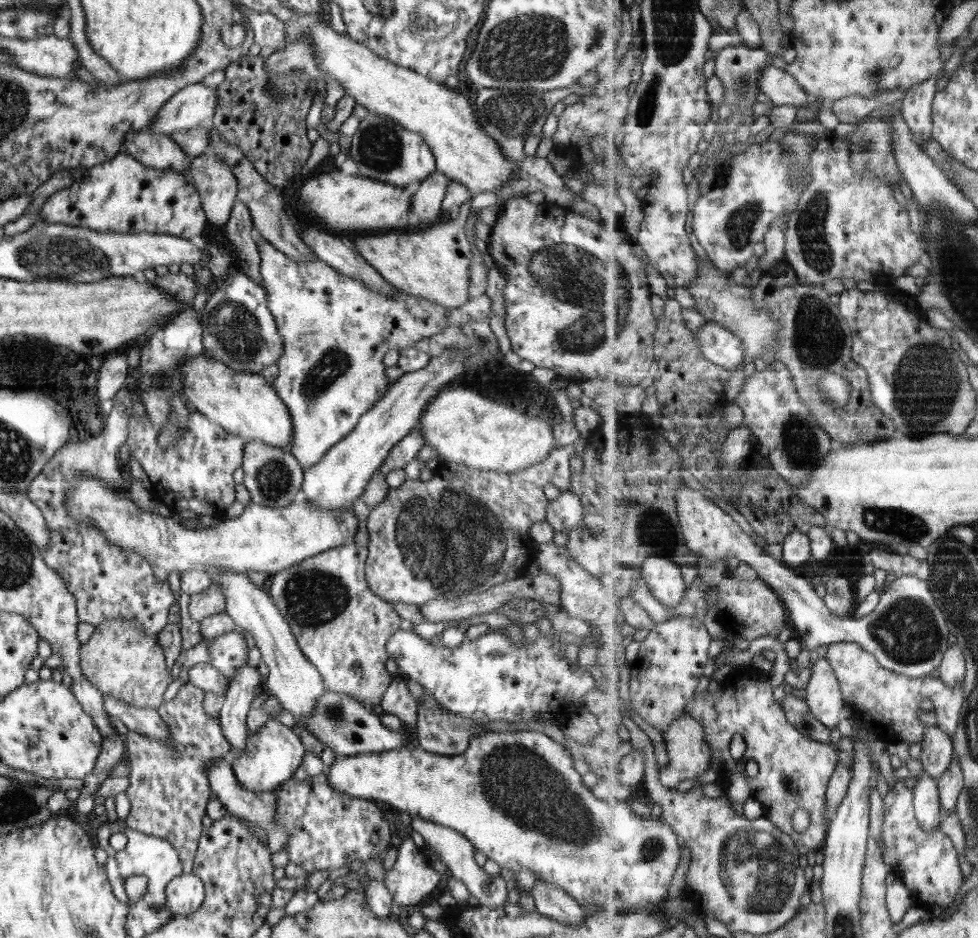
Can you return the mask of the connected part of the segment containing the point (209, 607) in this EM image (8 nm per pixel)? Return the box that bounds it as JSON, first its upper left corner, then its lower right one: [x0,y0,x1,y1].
[188,582,226,623]

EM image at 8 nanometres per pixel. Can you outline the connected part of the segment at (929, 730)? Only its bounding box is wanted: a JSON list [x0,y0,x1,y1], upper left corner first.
[920,717,955,778]

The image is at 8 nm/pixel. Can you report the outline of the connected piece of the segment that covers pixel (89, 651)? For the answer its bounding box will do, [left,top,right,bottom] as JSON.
[80,619,172,710]

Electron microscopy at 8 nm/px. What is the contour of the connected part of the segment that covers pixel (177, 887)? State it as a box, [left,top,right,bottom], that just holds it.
[166,873,205,915]

